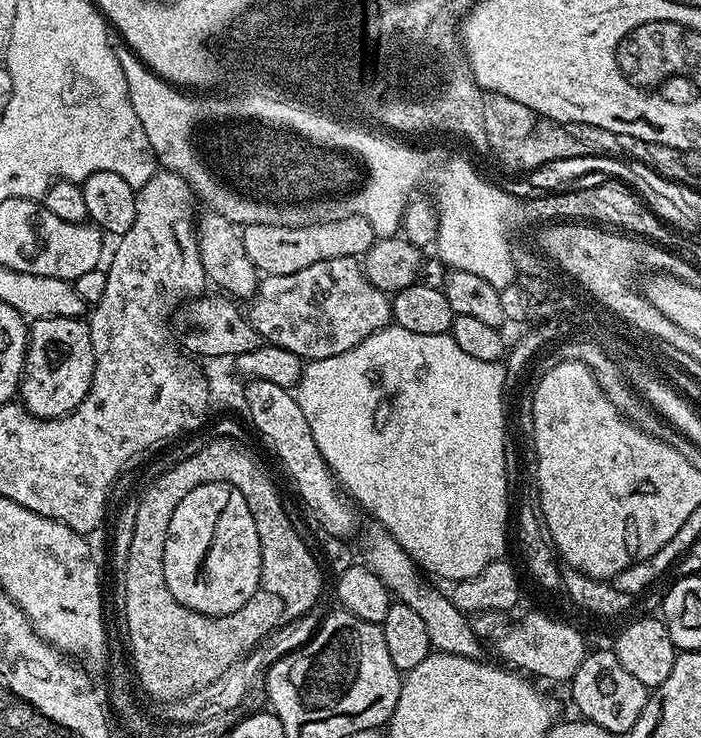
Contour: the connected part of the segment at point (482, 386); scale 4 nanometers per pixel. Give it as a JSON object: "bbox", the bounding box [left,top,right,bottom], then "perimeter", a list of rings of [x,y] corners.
{"bbox":[294,326,510,582],"perimeter":[[[389,326],[370,334],[370,338],[358,342],[354,350],[346,350],[346,354],[305,363],[300,374],[300,383],[294,389],[298,406],[302,406],[306,422],[310,422],[314,442],[318,442],[318,450],[343,487],[359,505],[368,506],[380,519],[377,520],[379,527],[386,529],[412,555],[417,564],[429,573],[432,571],[434,575],[448,580],[447,582],[474,578],[474,574],[482,574],[482,570],[486,570],[490,562],[501,559],[507,553],[504,551],[508,548],[508,536],[510,540],[510,522],[508,526],[508,452],[504,449],[504,366],[500,362],[482,362],[470,354],[465,354],[450,334],[413,334],[411,330]]]}

